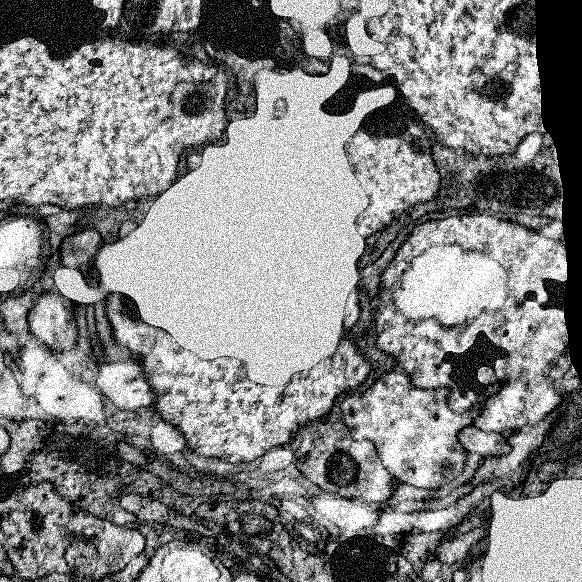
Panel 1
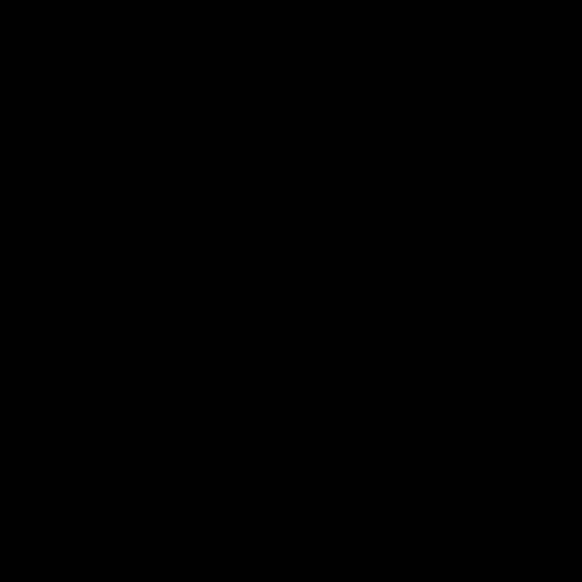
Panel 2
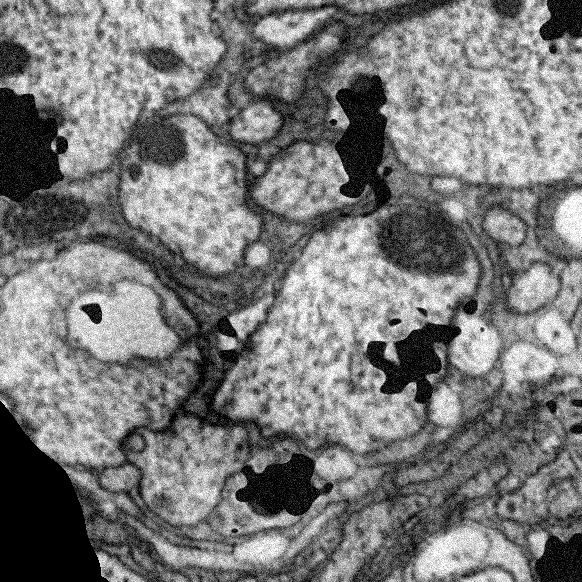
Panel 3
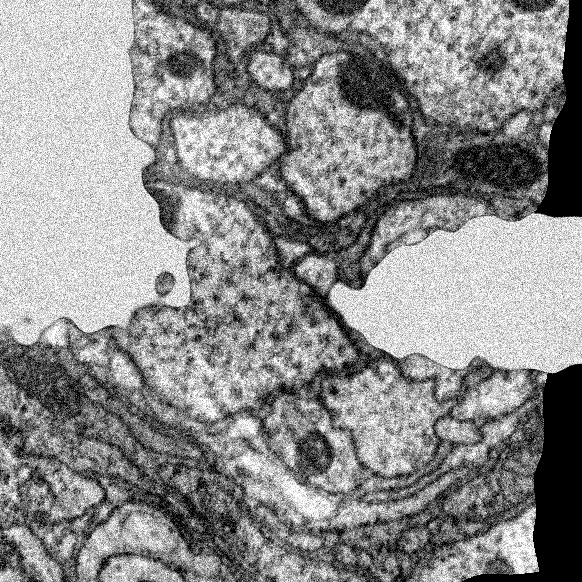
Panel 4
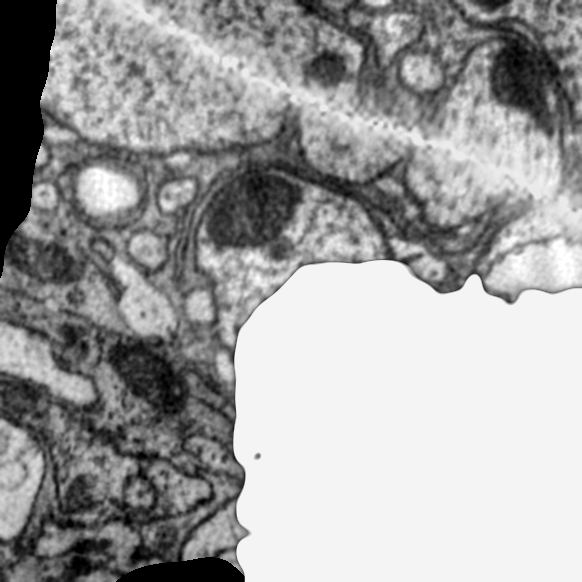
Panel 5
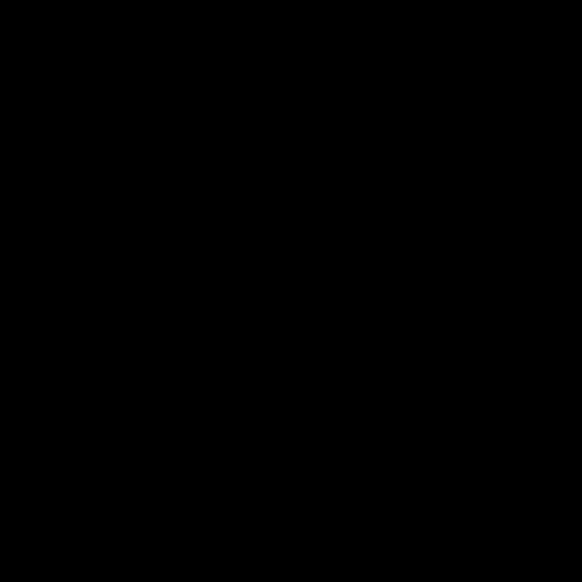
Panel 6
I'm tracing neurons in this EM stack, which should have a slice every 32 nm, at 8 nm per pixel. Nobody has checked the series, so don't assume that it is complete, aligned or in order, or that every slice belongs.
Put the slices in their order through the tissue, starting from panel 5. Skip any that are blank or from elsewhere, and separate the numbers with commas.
5, 4, 1, 3

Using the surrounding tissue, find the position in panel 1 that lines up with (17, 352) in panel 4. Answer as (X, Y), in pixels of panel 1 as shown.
(49, 427)

